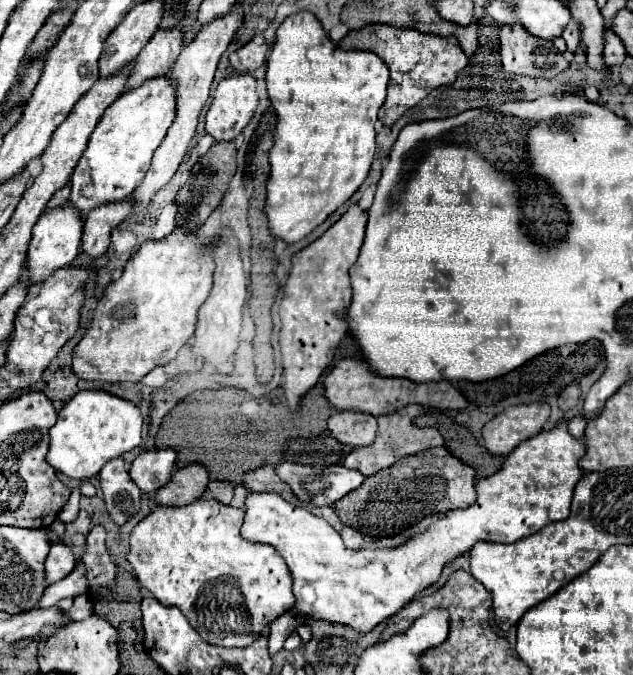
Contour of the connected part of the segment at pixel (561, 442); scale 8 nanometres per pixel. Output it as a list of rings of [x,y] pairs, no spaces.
[[[560,420],[552,430],[542,430],[520,442],[496,474],[480,480],[476,484],[478,498],[470,508],[442,514],[424,534],[392,550],[348,550],[340,534],[324,518],[286,502],[278,494],[250,494],[246,498],[242,536],[252,542],[272,544],[288,564],[294,580],[296,608],[272,620],[268,632],[270,654],[274,656],[282,648],[296,616],[298,624],[310,614],[318,620],[342,622],[368,632],[396,614],[416,592],[434,584],[444,564],[468,552],[478,540],[512,544],[536,534],[550,522],[564,520],[570,514],[574,486],[582,478],[578,462],[584,452],[586,444],[568,432],[568,422]]]

